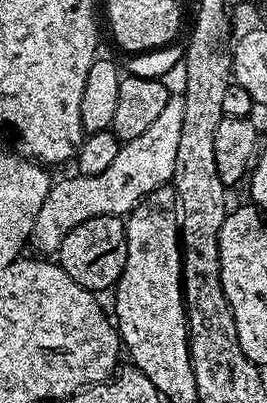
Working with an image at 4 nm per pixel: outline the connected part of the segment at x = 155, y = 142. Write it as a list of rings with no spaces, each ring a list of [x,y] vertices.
[[[169,98],[166,109],[154,120],[154,125],[142,133],[142,137],[134,137],[134,141],[121,146],[118,157],[110,164],[110,169],[97,175],[73,174],[73,179],[60,179],[51,184],[46,201],[42,201],[42,209],[38,209],[36,224],[31,238],[44,251],[59,252],[62,237],[74,229],[74,225],[82,225],[82,221],[90,221],[90,217],[103,215],[127,216],[142,199],[159,187],[165,186],[174,173],[174,157],[178,157],[178,140],[182,133],[183,98]]]

